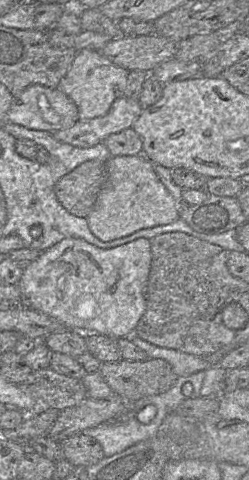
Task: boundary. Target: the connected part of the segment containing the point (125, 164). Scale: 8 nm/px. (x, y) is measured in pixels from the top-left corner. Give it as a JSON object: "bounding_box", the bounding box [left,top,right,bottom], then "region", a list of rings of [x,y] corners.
{"bounding_box":[87,155,180,242],"region":[[[135,155],[111,157],[106,162],[106,180],[87,221],[94,236],[110,242],[141,229],[170,224],[179,217],[180,207],[160,181],[154,164],[144,155]]]}

